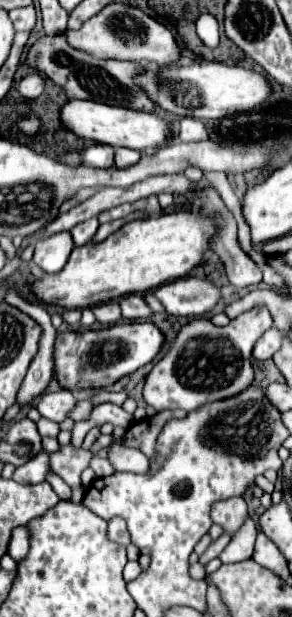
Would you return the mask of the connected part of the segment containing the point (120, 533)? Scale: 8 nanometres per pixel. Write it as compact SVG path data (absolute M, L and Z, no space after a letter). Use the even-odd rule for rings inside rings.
M112 518L108 522L108 538L120 546L128 546L130 544L130 534L126 530L126 522L122 518Z

